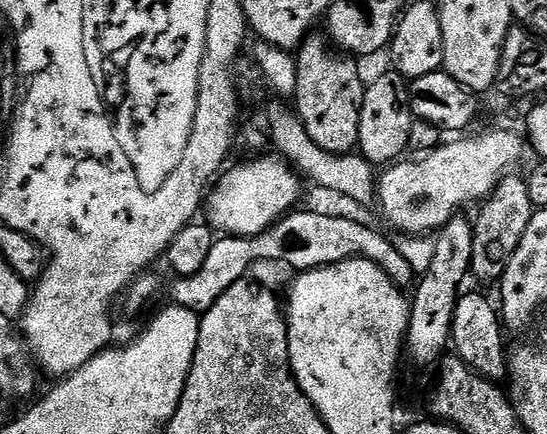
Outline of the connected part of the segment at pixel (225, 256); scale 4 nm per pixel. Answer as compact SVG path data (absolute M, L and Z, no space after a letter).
M300 208L279 218L274 225L255 237L220 236L205 258L205 267L188 277L176 276L171 285L171 301L182 309L192 309L200 315L207 312L233 283L244 280L254 261L276 261L279 265L288 265L294 271L309 269L328 269L337 261L348 261L360 257L377 263L394 285L407 287L412 284L413 274L409 263L401 255L398 244L390 241L383 233L378 233L371 225L363 221L354 221L351 217L338 217L335 213L314 213L311 209Z

